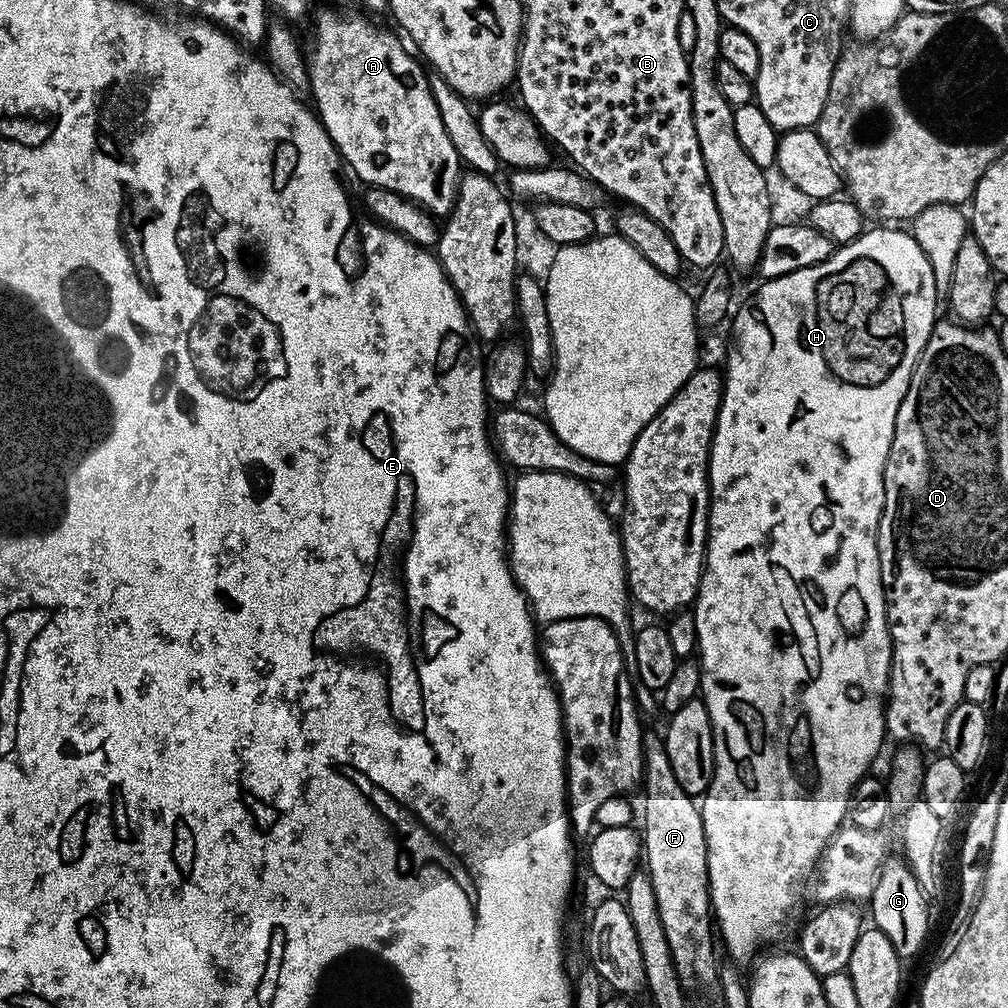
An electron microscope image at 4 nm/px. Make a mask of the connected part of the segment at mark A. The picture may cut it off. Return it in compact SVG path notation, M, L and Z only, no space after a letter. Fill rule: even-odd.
M336 8L318 9L316 17L312 20L312 49L307 49L306 52L308 88L310 93L312 92L313 100L311 100L311 103L314 105L314 111L319 116L326 134L332 139L337 152L340 153L341 161L347 167L348 164L352 167L353 174L364 183L364 186L394 190L408 200L416 201L420 207L425 208L433 216L446 218L456 207L456 187L460 185L462 161L459 154L454 150L454 142L450 142L450 134L446 134L446 126L442 122L436 99L432 93L429 73L424 73L425 65L415 55L412 57L404 49L405 41L399 35L397 36L392 32L387 32L384 28L379 28L374 21L367 20L364 16L343 16Z

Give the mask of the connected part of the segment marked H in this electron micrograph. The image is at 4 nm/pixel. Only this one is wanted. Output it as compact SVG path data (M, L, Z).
M896 226L880 227L884 228L869 227L861 232L859 238L854 242L839 245L833 255L826 258L821 264L794 270L793 273L788 273L776 279L765 279L761 283L761 288L756 292L756 301L753 304L742 305L736 312L736 321L733 323L731 321L730 324L730 351L727 355L726 367L722 372L724 397L720 403L720 413L716 419L716 433L712 435L712 449L708 459L708 491L710 493L708 547L704 553L704 572L700 575L700 589L694 601L694 615L696 633L698 634L699 691L702 693L704 705L708 707L708 713L710 714L712 745L716 755L716 769L700 804L702 822L706 830L706 846L708 847L708 885L710 886L712 911L715 923L718 925L719 937L722 939L723 947L724 944L728 947L729 953L727 952L727 955L736 962L748 960L752 955L755 957L761 951L759 948L763 940L776 940L779 936L788 936L792 931L793 935L797 931L802 920L800 903L804 900L804 883L807 880L809 883L813 879L814 869L820 862L820 855L824 853L826 846L836 837L836 833L840 831L845 823L848 816L848 804L852 801L852 792L856 789L856 784L869 775L871 768L868 767L875 762L880 747L883 746L884 740L886 741L884 710L888 691L888 673L892 670L892 640L888 636L888 605L884 602L884 587L880 577L880 555L876 545L876 531L880 525L882 510L884 509L884 467L894 438L898 406L910 386L914 366L918 362L926 342L932 337L932 327L935 326L938 319L938 313L936 313L938 293L934 282L934 270L930 270L930 262L926 258L926 254L922 254L922 246L918 246L918 242L912 237L911 231L899 232L896 229L899 227Z

